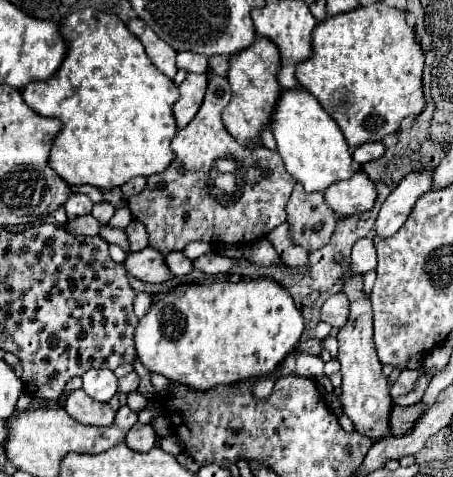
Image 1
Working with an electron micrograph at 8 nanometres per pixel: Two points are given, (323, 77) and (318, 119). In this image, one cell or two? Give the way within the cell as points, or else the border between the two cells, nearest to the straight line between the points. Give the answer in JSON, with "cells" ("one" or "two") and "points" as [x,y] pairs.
{"cells":"two","points":[[298,86],[303,87],[313,97],[317,98],[323,109],[337,122],[347,143],[354,148]]}

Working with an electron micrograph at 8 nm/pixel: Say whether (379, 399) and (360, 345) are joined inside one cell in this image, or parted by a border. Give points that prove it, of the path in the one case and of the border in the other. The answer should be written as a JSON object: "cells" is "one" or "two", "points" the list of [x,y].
{"cells":"one","points":[[366,372]]}

